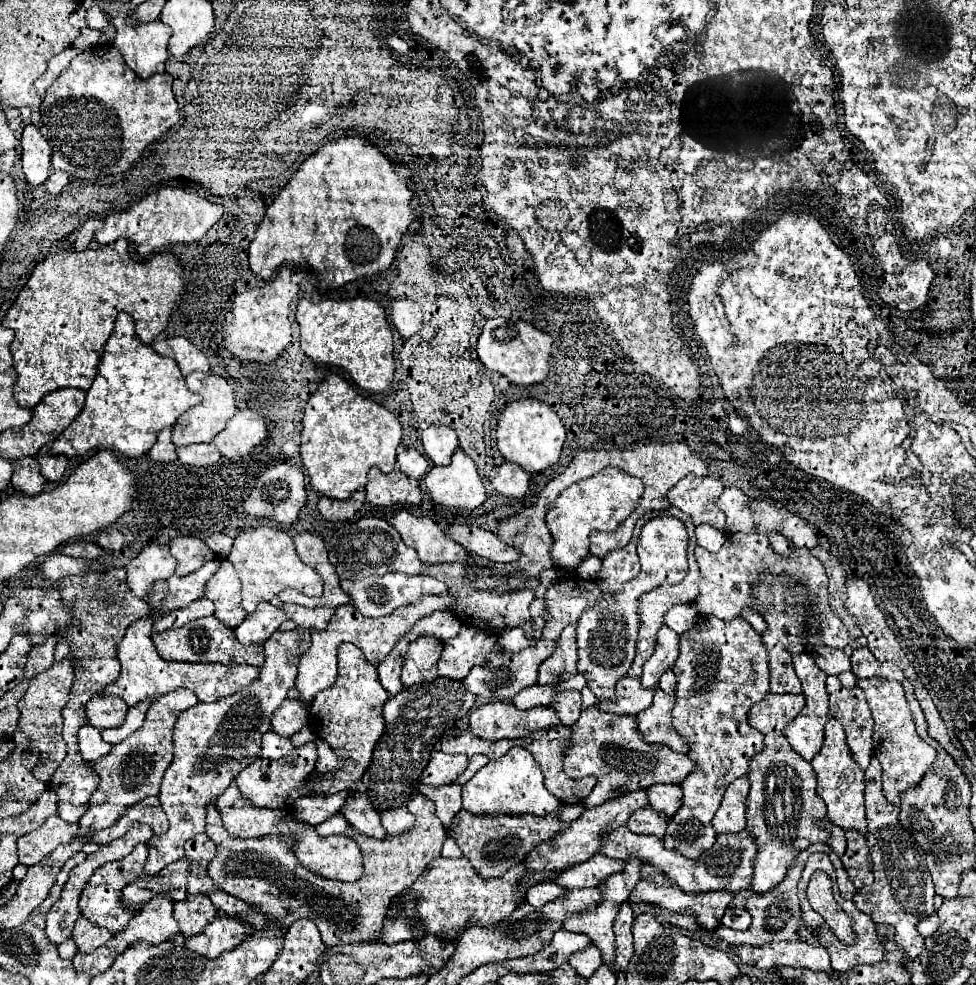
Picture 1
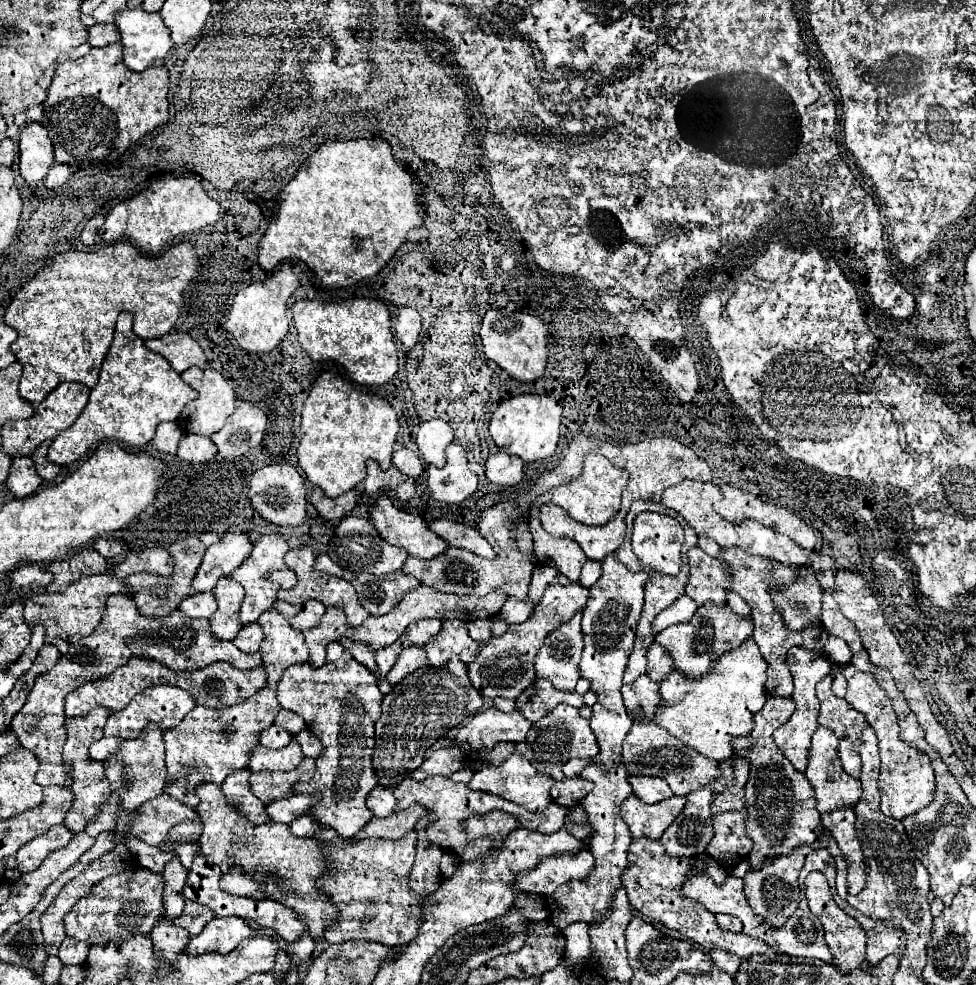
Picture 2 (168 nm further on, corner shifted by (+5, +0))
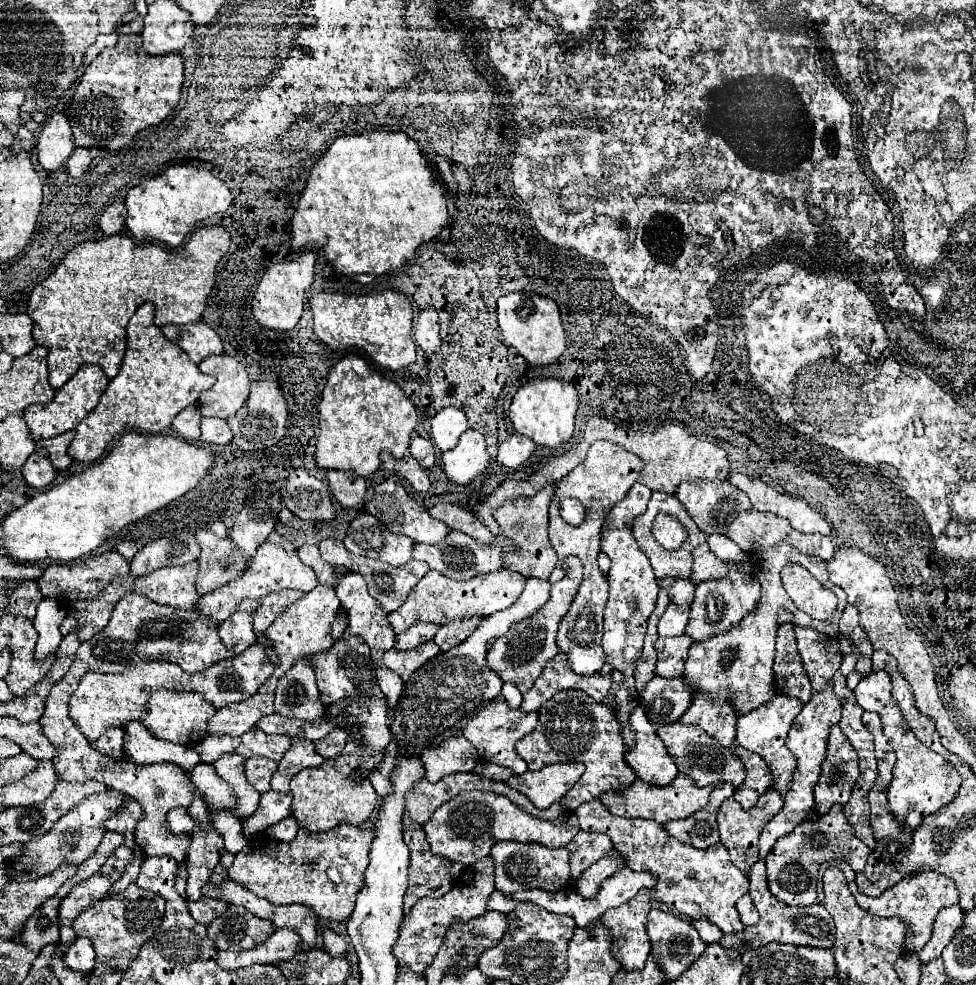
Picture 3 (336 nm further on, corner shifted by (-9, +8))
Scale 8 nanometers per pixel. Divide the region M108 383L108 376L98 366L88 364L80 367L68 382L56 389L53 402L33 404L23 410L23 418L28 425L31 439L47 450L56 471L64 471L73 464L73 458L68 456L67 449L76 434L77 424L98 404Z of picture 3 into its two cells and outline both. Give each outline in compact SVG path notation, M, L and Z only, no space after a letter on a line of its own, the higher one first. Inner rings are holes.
M95 364L80 367L74 376L62 387L56 389L53 402L48 404L33 404L23 410L23 418L28 425L33 442L52 438L69 430L75 430L79 421L86 418L98 404L100 396L106 391L109 379L106 374Z
M69 430L58 436L39 441L38 446L47 450L50 461L52 465L54 465L56 471L64 471L73 464L73 458L68 456L67 449L75 434L75 430Z

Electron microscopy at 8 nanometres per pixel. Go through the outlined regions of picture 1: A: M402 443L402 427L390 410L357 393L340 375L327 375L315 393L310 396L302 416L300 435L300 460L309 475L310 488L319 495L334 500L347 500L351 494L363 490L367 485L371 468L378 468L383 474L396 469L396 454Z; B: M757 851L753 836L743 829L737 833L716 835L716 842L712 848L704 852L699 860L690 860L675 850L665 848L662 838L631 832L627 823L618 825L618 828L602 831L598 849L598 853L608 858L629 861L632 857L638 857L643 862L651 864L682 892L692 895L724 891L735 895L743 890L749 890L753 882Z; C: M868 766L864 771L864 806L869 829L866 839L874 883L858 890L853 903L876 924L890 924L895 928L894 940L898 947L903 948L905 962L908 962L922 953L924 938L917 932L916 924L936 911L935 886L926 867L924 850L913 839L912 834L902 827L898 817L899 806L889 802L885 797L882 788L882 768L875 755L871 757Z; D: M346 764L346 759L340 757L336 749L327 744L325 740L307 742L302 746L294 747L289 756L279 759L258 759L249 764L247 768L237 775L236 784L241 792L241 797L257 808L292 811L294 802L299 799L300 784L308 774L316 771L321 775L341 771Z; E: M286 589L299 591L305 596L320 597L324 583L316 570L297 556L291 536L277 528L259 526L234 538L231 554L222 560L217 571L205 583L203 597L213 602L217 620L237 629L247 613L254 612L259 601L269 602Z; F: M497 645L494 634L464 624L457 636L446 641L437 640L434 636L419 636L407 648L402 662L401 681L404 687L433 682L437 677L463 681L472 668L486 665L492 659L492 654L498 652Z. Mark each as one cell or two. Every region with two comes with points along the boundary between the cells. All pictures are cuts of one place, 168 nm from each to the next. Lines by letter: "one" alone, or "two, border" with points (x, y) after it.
A: one
B: one
C: one
D: two, border (315, 741), (316, 756), (315, 770)
E: two, border (225, 559), (232, 565), (240, 582), (241, 605), (248, 612)
F: two, border (444, 641), (436, 664), (438, 676)

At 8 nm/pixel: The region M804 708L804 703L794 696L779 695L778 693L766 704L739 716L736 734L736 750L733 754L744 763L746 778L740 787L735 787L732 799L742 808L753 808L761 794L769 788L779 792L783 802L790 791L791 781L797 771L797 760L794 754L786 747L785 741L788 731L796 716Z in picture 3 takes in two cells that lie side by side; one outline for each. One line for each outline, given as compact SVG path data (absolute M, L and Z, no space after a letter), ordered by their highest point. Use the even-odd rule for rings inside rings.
M778 693L766 704L748 712L745 716L739 716L737 723L736 740L737 745L743 746L746 750L754 752L764 758L771 775L771 787L779 792L783 802L790 791L791 781L797 771L797 760L794 754L786 747L785 741L788 731L796 716L804 708L804 703L794 696L779 695Z
M736 745L733 754L744 763L746 778L740 787L735 787L731 798L742 808L753 808L758 797L771 788L771 772L762 756L746 750L743 746Z

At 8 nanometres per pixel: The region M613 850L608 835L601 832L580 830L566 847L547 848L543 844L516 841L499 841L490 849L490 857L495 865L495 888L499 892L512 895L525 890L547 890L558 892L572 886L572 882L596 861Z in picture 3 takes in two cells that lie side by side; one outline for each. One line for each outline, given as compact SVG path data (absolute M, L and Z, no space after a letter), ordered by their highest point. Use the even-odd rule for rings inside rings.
M581 829L566 848L571 853L571 881L573 882L586 868L602 859L602 856L608 855L613 850L613 845L608 835Z
M499 841L494 843L489 854L495 865L495 888L504 894L511 896L520 891L533 889L558 892L572 886L571 853L566 847L550 849L534 842Z

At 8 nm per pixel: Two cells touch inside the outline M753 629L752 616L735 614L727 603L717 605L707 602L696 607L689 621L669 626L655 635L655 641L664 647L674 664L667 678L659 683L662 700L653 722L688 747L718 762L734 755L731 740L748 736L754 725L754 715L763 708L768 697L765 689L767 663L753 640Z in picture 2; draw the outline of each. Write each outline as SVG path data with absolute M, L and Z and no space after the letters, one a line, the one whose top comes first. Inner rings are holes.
M707 602L696 607L696 612L689 621L669 626L655 635L655 641L671 656L674 661L673 667L680 669L688 677L701 678L711 668L714 668L721 654L740 646L744 640L753 637L753 629L752 616L735 614L733 608L730 608L727 603L717 605Z
M750 637L748 640L744 640L740 646L721 654L720 658L716 660L714 668L711 668L701 678L688 677L680 669L672 667L667 678L659 683L662 700L653 722L707 758L718 762L728 760L734 755L731 740L736 737L748 736L754 725L754 715L763 708L767 700L766 680L767 663L761 656L753 637Z

